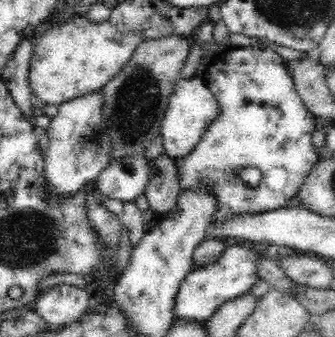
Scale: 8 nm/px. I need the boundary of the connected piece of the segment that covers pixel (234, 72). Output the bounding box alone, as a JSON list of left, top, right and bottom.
[174,47,318,220]

